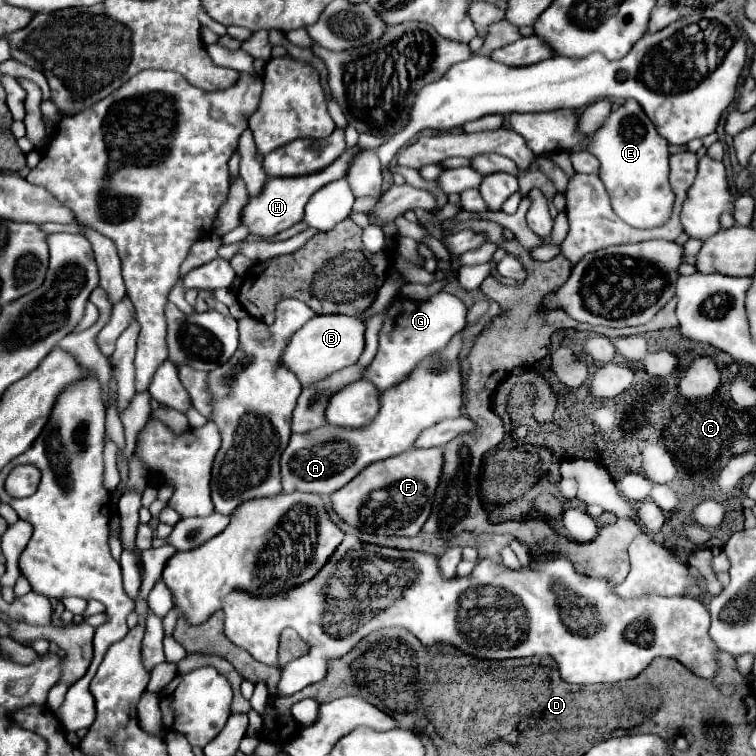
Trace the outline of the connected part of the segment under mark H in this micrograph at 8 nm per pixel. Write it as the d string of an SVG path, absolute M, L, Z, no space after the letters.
M359 147L355 149L349 149L345 151L335 163L331 163L327 169L319 171L319 173L313 173L313 175L305 175L305 177L283 177L283 179L269 179L263 187L263 191L255 197L249 197L247 205L243 207L241 211L241 225L245 225L249 229L249 235L257 235L257 237L273 237L289 227L293 227L295 223L301 221L303 217L303 209L305 209L305 203L309 201L309 197L321 189L323 185L335 181L335 179L341 179L345 177L347 173L347 167L349 167L349 161L351 157L359 151Z

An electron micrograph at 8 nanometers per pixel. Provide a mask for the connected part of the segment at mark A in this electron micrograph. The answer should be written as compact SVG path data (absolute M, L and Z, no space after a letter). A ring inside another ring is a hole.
M455 335L453 341L439 353L427 357L413 373L407 377L403 383L387 389L379 397L379 413L369 425L363 427L333 427L333 425L323 425L311 433L301 433L301 435L291 435L291 441L287 449L281 455L281 483L283 483L283 493L293 493L293 491L303 491L303 493L317 493L317 495L331 495L333 491L341 489L345 483L349 483L361 469L375 461L383 461L389 457L395 457L403 451L409 451L417 439L417 435L435 425L441 419L447 417L459 417L461 407L463 407L463 385L461 385L461 371L457 363L457 355L461 351L461 337Z

